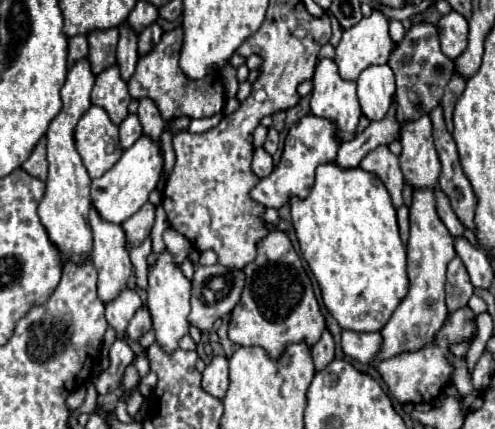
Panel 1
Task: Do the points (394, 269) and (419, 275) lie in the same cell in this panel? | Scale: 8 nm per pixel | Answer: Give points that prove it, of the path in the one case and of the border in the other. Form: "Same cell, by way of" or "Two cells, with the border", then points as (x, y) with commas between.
Two cells, with the border (380, 331), (388, 324), (390, 317), (392, 317), (398, 305), (408, 294), (409, 277), (407, 274), (406, 246)

